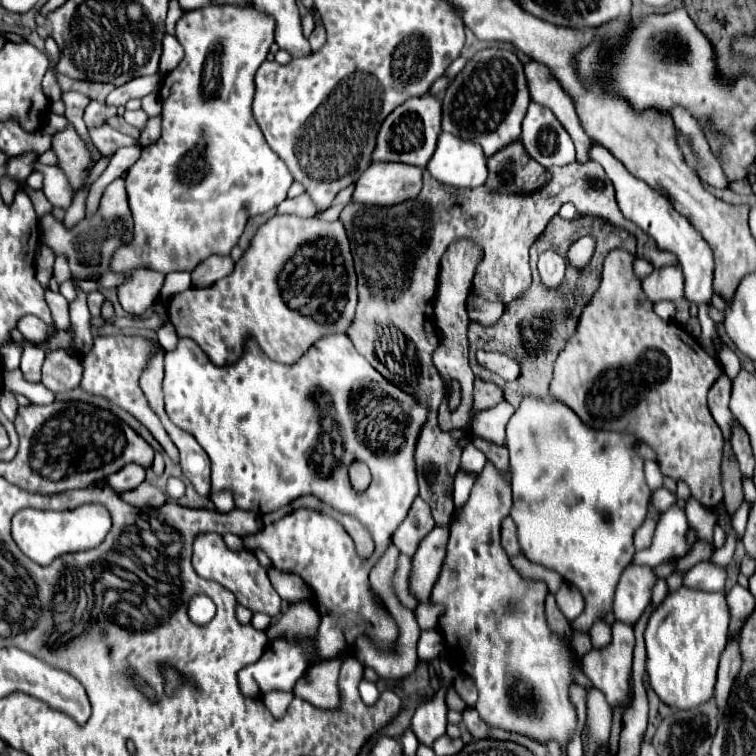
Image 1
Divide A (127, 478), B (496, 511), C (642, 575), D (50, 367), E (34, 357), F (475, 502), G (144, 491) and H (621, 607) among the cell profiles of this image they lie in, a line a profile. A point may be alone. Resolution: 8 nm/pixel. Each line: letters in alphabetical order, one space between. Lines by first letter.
A
B F
C H
D
E
G

